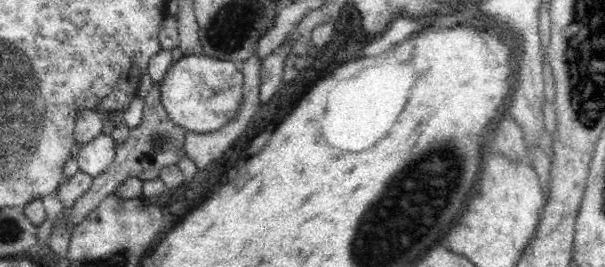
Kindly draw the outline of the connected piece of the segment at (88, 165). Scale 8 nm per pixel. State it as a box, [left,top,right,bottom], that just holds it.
[78,134,115,179]

